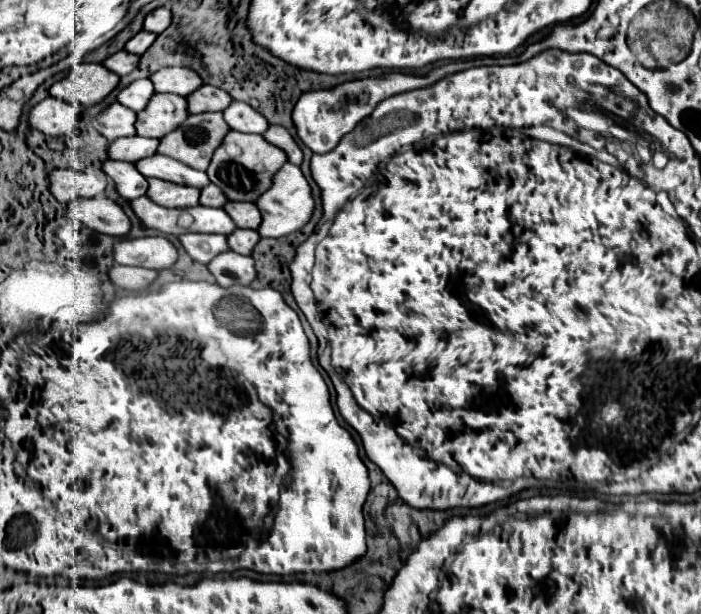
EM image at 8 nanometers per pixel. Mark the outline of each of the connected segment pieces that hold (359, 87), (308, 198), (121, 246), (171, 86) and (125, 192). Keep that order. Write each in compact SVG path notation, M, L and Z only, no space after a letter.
M477 57L477 59L467 59L467 61L457 61L457 63L447 63L443 67L433 69L429 75L425 77L415 77L415 75L403 75L403 73L391 73L385 77L369 77L369 79L357 79L357 81L347 81L341 83L333 89L321 89L321 91L309 91L303 93L293 109L293 123L297 127L297 135L301 137L301 141L313 151L313 153L329 153L333 151L339 141L343 139L343 135L351 133L369 113L373 113L373 109L399 93L405 91L413 91L413 89L423 89L429 87L441 79L445 79L447 75L471 69L471 67L479 67L479 65L487 65L489 57Z
M285 163L285 167L277 171L277 175L273 177L273 187L265 195L261 195L261 199L257 199L255 205L263 215L263 223L259 227L261 237L285 237L303 229L309 223L315 209L311 187L303 177L301 169L293 163Z
M157 235L157 237L119 241L113 247L113 255L119 265L135 265L163 271L175 265L179 251L169 239Z
M165 67L149 77L155 85L157 93L175 93L175 95L191 95L203 85L203 79L197 71L189 67Z
M107 159L107 161L103 163L103 171L115 181L119 195L125 197L125 199L129 199L129 201L145 195L147 189L149 189L147 177L141 175L139 169L137 169L133 163Z

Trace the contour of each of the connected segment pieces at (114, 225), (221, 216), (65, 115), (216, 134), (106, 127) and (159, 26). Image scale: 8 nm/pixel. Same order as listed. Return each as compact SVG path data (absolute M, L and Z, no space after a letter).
M105 195L93 199L77 199L69 203L67 215L71 221L77 219L97 233L131 231L131 219L123 211L123 207Z
M197 205L189 211L193 215L193 225L189 229L181 229L183 231L193 231L193 233L223 233L223 235L231 235L237 225L233 223L233 219L227 215L225 209L213 209L213 207L203 207Z
M47 97L45 101L37 103L31 109L29 123L31 123L31 129L39 129L45 135L59 137L75 129L75 123L81 117L81 111L83 111L81 107L75 107L67 101Z
M223 113L189 115L181 127L161 139L157 153L205 171L215 149L221 145L229 131L231 127L223 119Z
M113 103L93 119L93 127L109 141L137 135L135 123L137 123L137 113L125 109L121 103Z
M165 5L165 7L159 7L159 9L155 9L153 13L147 15L147 19L145 19L145 29L147 29L147 31L153 31L153 33L163 33L171 23L173 23L171 7Z

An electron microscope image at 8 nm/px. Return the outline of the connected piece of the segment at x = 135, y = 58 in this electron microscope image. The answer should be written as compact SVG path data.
M119 51L115 55L111 55L109 59L103 61L103 65L107 69L111 69L113 73L117 75L129 75L133 69L137 69L139 65L139 55L133 55L133 53L127 53L127 51Z

